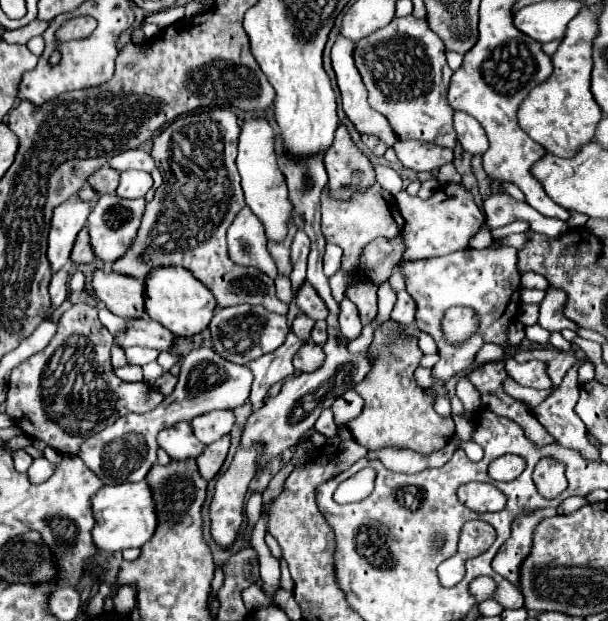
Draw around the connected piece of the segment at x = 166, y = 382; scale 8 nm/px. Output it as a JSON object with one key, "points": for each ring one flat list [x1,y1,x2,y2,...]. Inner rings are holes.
{"points":[[165,373,163,377,157,379,157,385,155,385,155,387,157,387,159,391,163,391,163,395,169,395,169,393,173,391,175,383,177,383,177,377,173,377,171,373]]}

